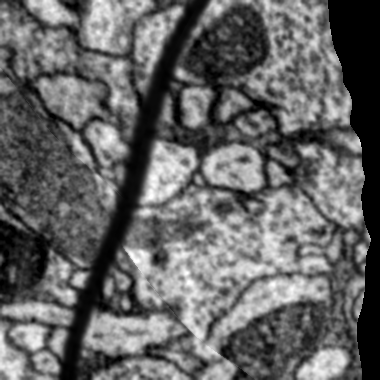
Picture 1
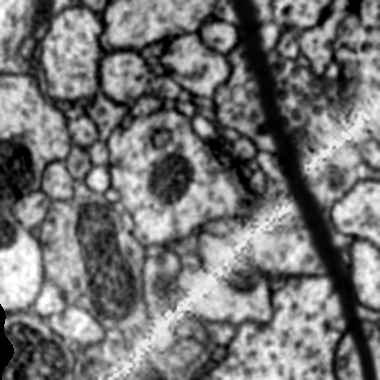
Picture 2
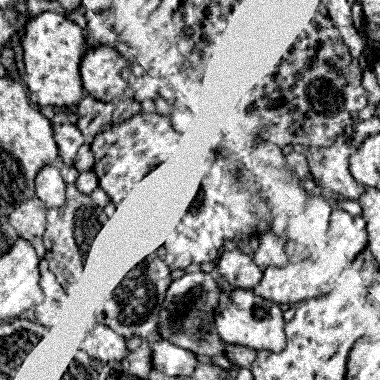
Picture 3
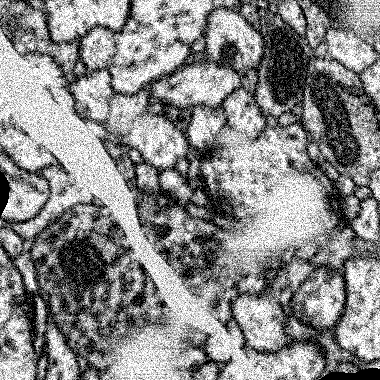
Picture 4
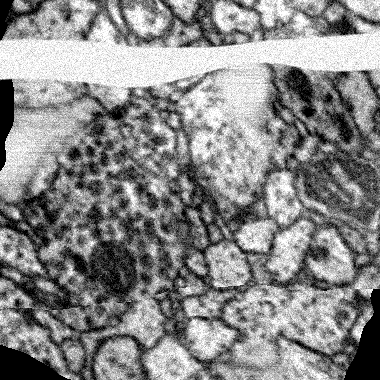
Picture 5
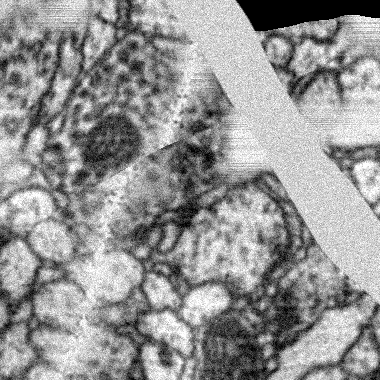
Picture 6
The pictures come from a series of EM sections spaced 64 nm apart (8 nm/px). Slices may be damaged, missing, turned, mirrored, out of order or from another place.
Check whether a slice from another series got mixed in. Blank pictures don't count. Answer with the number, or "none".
1

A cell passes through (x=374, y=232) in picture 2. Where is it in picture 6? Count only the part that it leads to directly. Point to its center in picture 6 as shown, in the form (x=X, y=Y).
(x=33, y=207)

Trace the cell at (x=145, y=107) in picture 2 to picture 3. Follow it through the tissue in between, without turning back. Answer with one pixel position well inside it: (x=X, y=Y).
(x=124, y=111)

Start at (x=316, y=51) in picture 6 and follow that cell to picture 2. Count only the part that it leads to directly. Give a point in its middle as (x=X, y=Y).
(x=203, y=73)

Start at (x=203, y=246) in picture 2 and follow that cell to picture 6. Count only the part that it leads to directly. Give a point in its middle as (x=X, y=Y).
(x=200, y=304)

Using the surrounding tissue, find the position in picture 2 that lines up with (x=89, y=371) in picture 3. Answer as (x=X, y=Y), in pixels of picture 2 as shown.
(x=62, y=352)

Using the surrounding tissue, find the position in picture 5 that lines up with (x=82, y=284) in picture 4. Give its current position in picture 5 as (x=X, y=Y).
(x=98, y=263)

